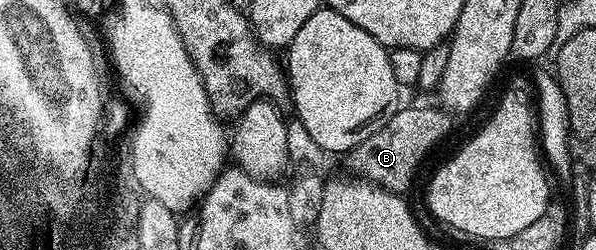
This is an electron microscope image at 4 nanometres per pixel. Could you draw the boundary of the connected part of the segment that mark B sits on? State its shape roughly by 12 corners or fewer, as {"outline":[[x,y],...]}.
{"outline":[[439,106],[403,107],[350,152],[359,178],[397,193],[451,129]]}

